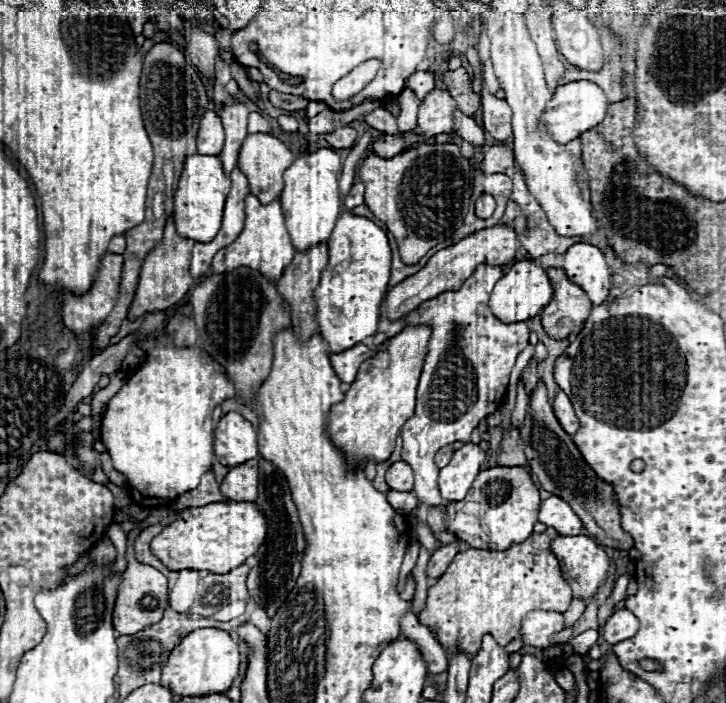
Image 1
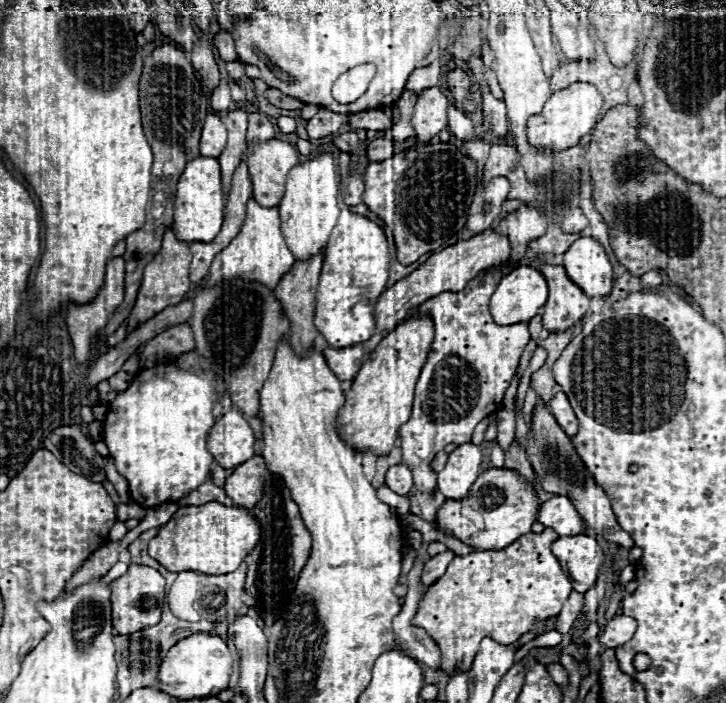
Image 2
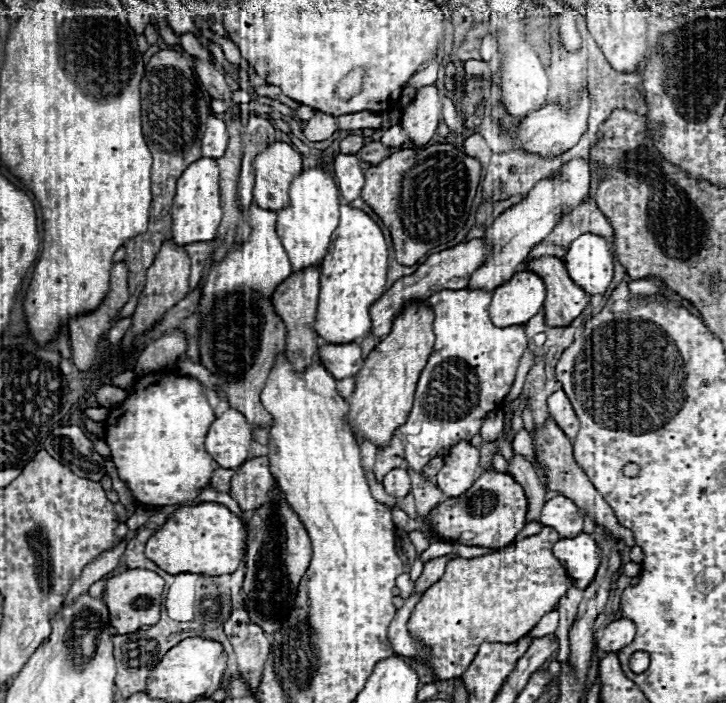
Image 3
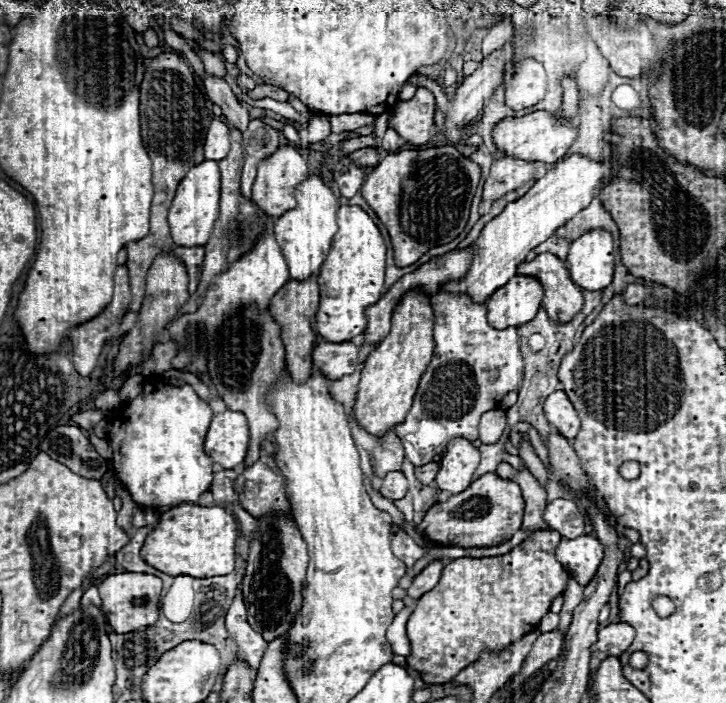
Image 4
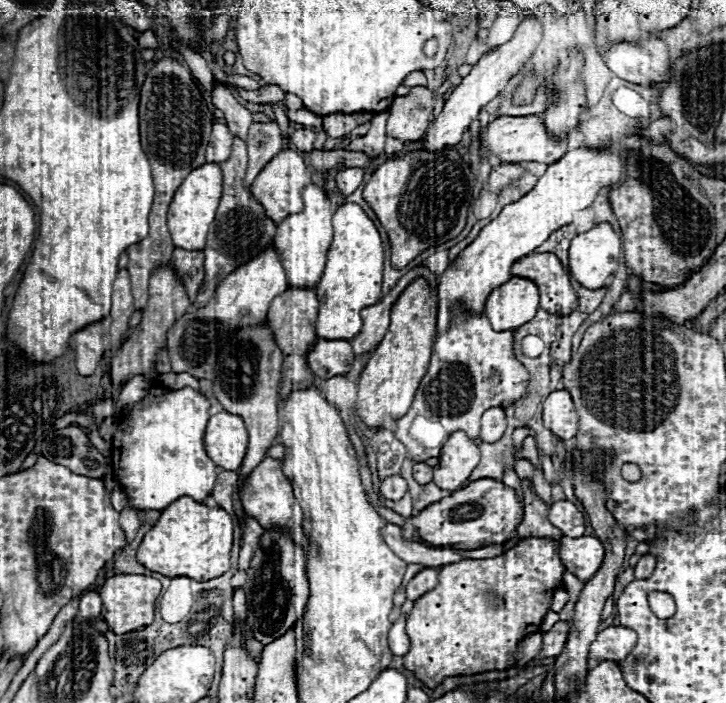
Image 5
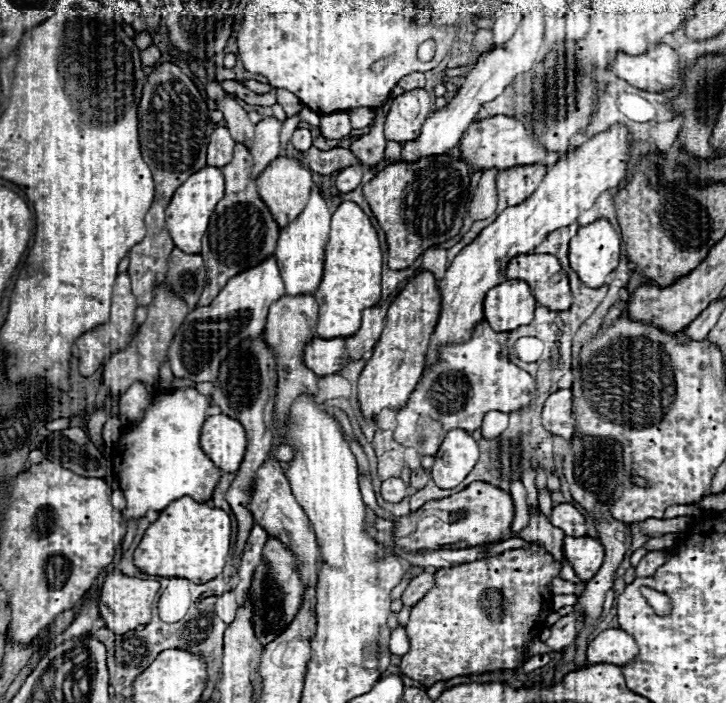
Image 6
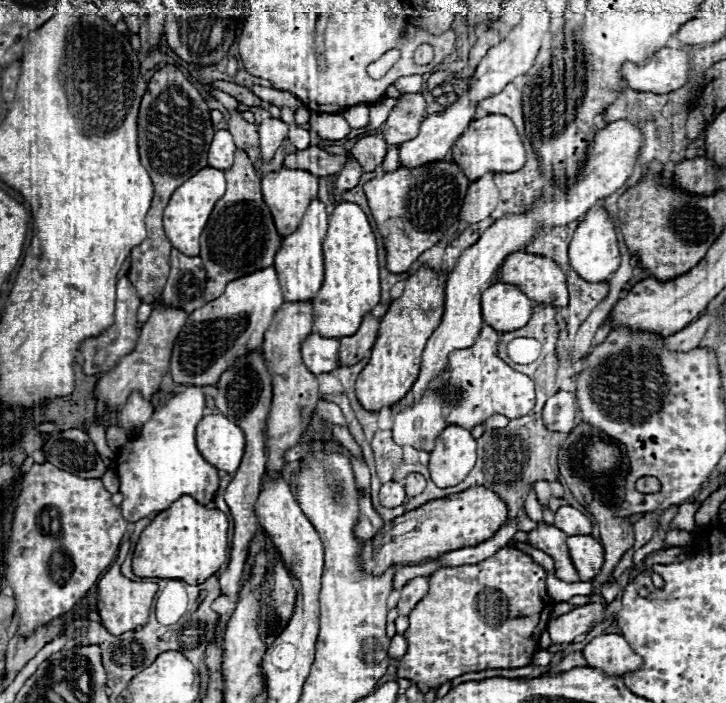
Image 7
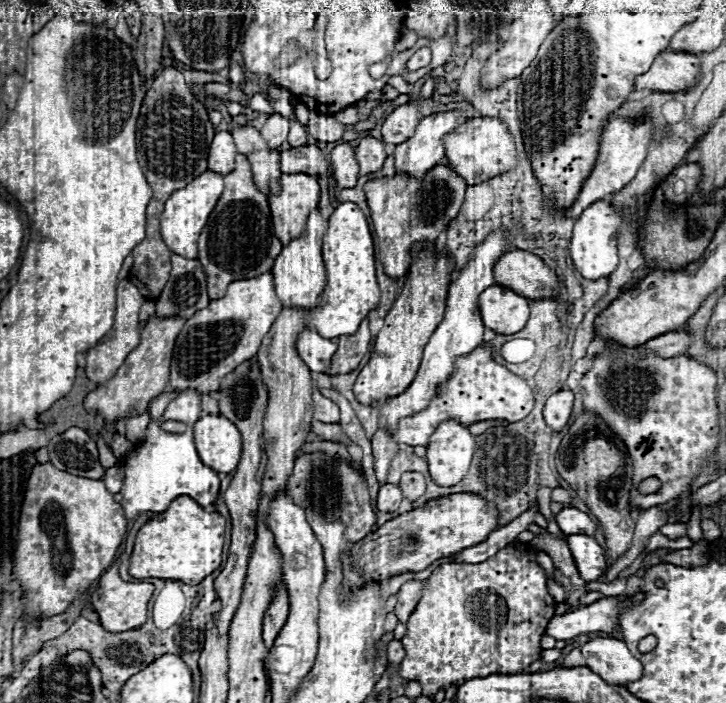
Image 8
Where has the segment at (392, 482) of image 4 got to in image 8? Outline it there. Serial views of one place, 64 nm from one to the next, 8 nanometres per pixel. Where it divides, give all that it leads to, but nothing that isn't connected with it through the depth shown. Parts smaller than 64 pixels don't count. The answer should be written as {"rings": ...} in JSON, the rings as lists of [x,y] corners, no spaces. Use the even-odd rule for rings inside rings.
{"rings":[[[382,484],[378,492],[378,510],[380,512],[394,512],[402,502],[402,490],[394,484]]]}

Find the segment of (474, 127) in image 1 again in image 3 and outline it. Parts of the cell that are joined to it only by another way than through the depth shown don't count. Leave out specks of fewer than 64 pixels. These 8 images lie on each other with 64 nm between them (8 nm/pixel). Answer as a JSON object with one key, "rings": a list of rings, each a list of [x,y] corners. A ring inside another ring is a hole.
{"rings":[[[442,96],[442,114],[444,114],[444,122],[448,124],[448,128],[454,132],[454,134],[462,134],[466,130],[464,126],[464,118],[456,112],[456,106],[450,98]]]}

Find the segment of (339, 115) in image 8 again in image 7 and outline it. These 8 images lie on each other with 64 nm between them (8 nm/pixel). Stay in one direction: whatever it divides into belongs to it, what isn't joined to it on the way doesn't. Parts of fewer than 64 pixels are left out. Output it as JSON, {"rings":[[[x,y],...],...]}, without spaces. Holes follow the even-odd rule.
{"rings":[[[358,104],[354,108],[348,108],[342,114],[344,114],[346,122],[350,124],[350,128],[366,128],[368,126],[368,106],[366,104]]]}

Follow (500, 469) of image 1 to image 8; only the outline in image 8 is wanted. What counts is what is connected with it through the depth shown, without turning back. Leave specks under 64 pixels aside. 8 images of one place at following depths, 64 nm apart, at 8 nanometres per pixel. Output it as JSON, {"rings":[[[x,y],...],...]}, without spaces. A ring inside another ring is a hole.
{"rings":[[[458,492],[430,500],[422,508],[388,520],[376,532],[356,542],[350,552],[342,556],[344,582],[352,588],[364,582],[382,582],[402,572],[420,572],[434,560],[484,542],[488,534],[496,530],[498,518],[500,512],[496,504],[474,492]]]}

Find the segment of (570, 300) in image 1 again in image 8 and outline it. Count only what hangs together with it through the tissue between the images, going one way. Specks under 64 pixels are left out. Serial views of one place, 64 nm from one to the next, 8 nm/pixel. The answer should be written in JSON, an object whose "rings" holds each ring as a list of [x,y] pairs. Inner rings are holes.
{"rings":[[[526,250],[506,252],[494,266],[494,278],[500,286],[508,286],[530,300],[560,296],[556,272],[548,268],[544,260]]]}

